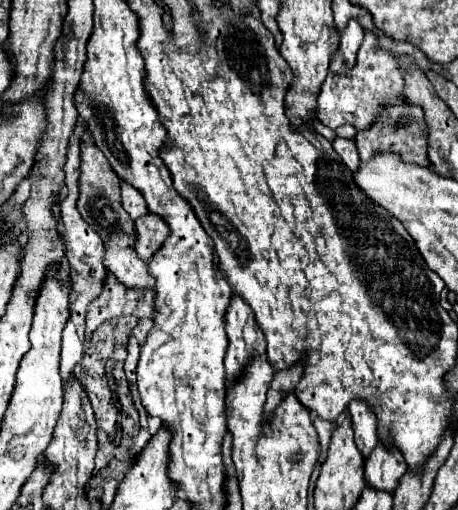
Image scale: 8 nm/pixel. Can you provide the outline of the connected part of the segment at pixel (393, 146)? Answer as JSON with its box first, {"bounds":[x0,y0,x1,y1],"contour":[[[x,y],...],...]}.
{"bounds":[355,100,431,166],"contour":[[[407,100],[405,104],[393,104],[393,108],[387,108],[385,112],[381,112],[381,120],[377,120],[377,124],[369,128],[369,132],[359,132],[355,138],[355,144],[361,160],[371,160],[381,152],[395,152],[405,162],[431,166],[427,158],[427,126],[423,120],[423,112],[419,106],[409,104]]]}

